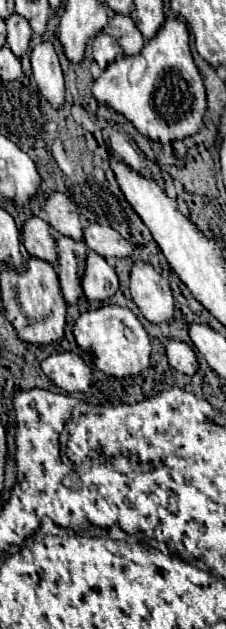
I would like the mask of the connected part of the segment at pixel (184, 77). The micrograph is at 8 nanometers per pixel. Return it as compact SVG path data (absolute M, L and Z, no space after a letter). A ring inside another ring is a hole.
M167 19L159 33L145 41L145 47L139 55L123 55L113 61L93 83L91 95L99 105L107 105L123 115L141 135L155 143L165 145L195 135L203 125L207 101L203 79L191 57L189 31L185 23ZM137 57L143 59L143 65L137 61Z

